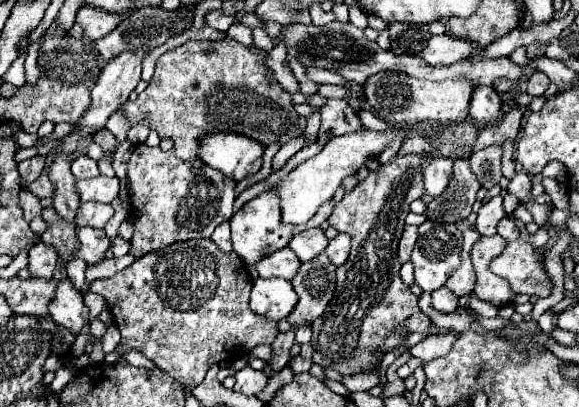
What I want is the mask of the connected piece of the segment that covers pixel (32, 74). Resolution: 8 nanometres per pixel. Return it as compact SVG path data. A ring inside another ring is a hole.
M38 39L28 48L28 54L25 60L25 79L28 84L36 84L39 79L40 71L37 65L37 57L41 48L42 40Z

